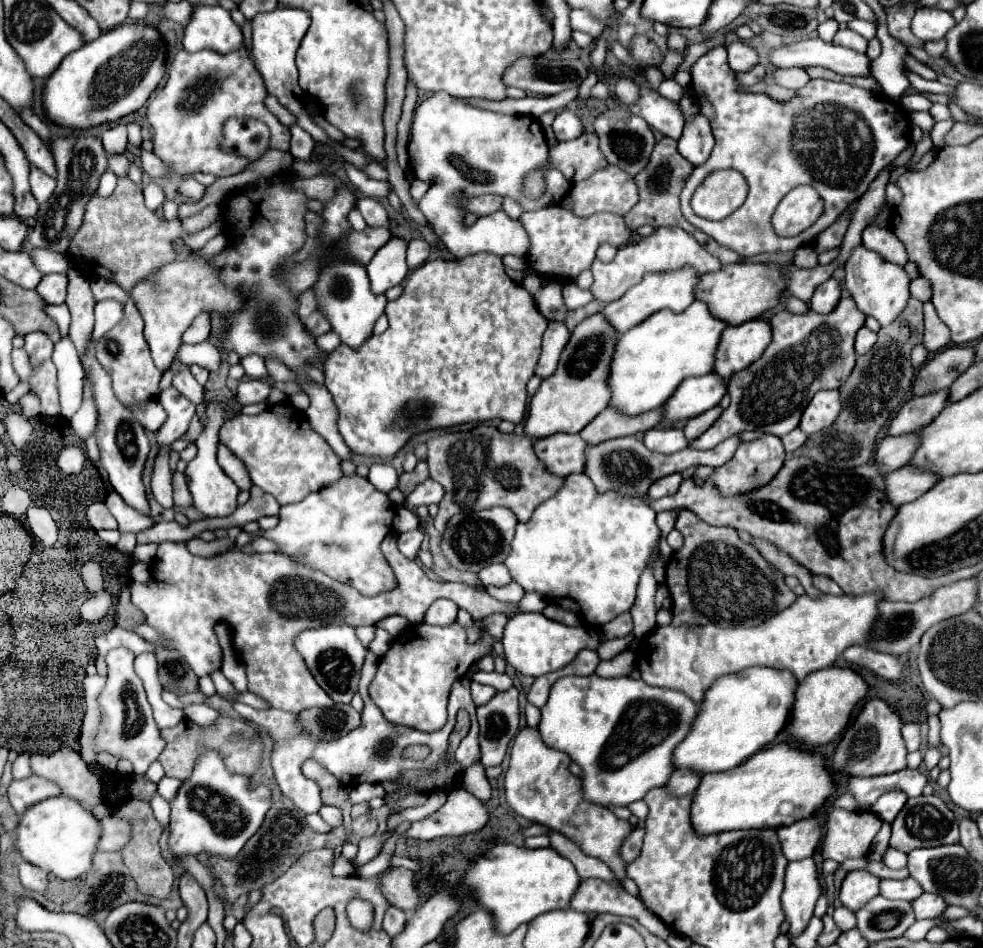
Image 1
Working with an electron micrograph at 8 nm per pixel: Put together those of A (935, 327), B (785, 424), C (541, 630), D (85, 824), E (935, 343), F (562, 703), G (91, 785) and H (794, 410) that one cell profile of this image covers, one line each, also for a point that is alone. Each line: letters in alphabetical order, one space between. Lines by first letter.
A E
B H
C
D
F
G

